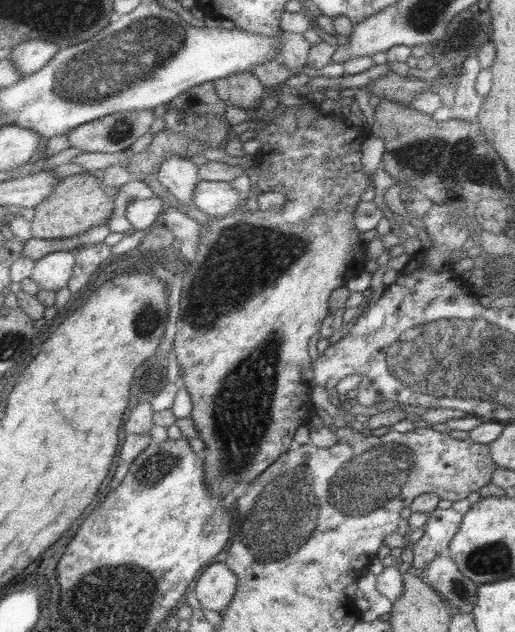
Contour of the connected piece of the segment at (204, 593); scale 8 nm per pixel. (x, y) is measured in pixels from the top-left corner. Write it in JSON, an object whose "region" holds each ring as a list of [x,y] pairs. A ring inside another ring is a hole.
{"region":[[[215,562],[199,574],[195,593],[201,609],[222,613],[235,597],[238,579],[225,562]]]}

